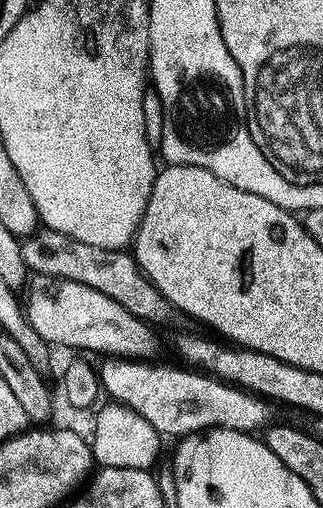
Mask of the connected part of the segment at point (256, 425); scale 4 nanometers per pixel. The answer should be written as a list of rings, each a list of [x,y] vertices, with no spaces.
[[[110,358],[100,368],[101,387],[115,404],[131,408],[152,425],[163,438],[196,436],[216,428],[262,434],[275,423],[274,412],[266,400],[235,388],[209,374],[165,368],[159,362]]]

